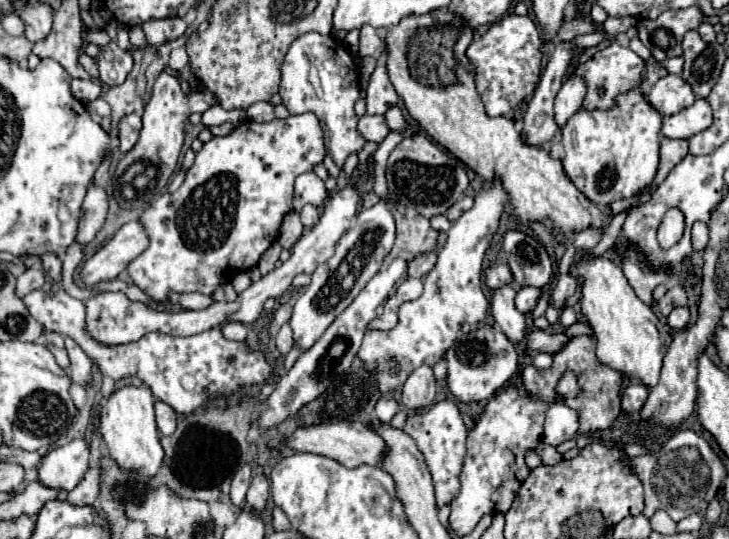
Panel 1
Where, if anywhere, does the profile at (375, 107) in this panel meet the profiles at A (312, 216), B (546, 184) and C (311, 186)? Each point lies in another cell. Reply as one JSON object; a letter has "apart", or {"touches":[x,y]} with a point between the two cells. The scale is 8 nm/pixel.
{"A":"apart","B":{"touches":[388,73]},"C":"apart"}

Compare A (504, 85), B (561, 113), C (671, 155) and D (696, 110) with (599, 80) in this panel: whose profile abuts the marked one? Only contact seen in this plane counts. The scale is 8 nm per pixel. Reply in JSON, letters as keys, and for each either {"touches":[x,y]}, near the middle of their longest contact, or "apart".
{"A":"apart","B":{"touches":[586,85]},"C":"apart","D":"apart"}

